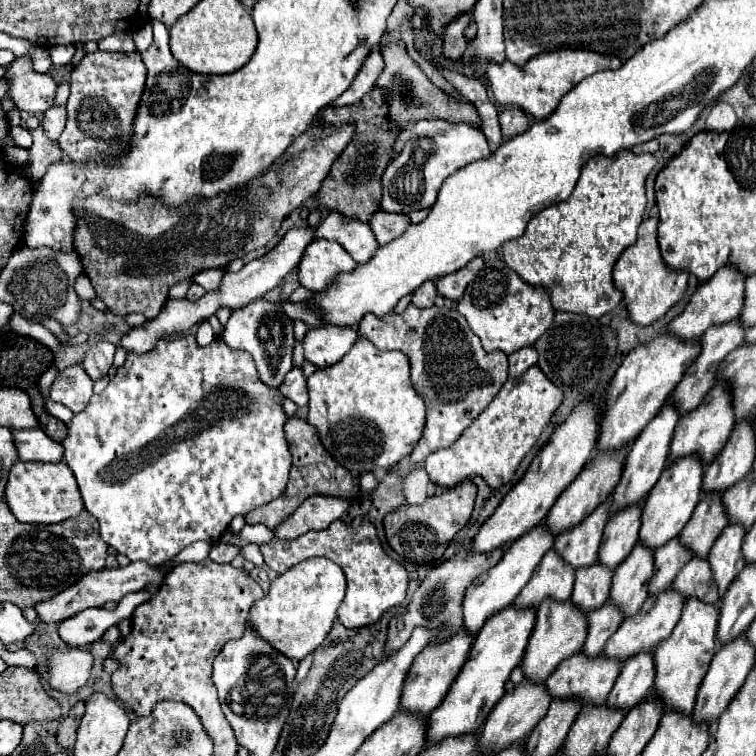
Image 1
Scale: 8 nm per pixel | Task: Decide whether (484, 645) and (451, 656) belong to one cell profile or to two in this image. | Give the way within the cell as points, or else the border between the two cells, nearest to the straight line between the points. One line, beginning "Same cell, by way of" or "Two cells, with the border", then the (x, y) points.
Two cells, with the border (428, 716), (443, 702), (453, 681), (455, 681), (463, 665), (467, 662), (472, 644), (475, 642), (473, 635)

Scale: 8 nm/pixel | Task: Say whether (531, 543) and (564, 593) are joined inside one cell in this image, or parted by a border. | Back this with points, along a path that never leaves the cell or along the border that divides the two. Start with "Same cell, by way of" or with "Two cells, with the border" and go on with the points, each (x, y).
Two cells, with the border (514, 604), (517, 595), (519, 595), (521, 589), (531, 579), (531, 575), (535, 571), (535, 567), (539, 565), (543, 555), (553, 548)

